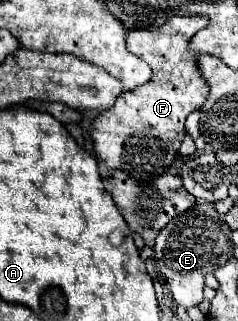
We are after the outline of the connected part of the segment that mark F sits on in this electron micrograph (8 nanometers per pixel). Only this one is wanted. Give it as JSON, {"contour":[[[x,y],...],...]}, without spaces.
{"contour":[[[173,16],[159,28],[147,28],[147,30],[129,30],[127,32],[127,50],[139,58],[143,58],[151,66],[151,80],[143,86],[139,86],[133,92],[121,94],[107,112],[101,112],[91,126],[91,140],[95,148],[97,160],[101,160],[101,166],[105,172],[109,170],[123,170],[137,182],[149,184],[159,174],[165,174],[165,170],[171,166],[171,162],[177,156],[177,150],[185,138],[185,118],[203,106],[207,100],[209,88],[205,80],[199,74],[197,68],[197,56],[189,50],[189,40],[195,34],[195,30],[207,26],[207,18],[203,16]]]}

